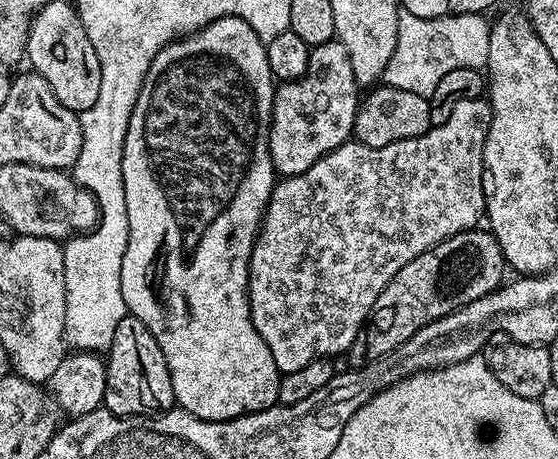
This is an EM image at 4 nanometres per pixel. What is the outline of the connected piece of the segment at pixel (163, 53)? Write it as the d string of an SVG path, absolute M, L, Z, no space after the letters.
M224 16L200 28L198 32L170 40L157 51L143 78L143 94L135 102L135 110L131 110L131 122L123 142L123 194L127 194L129 207L129 241L127 254L123 254L121 275L123 302L128 315L139 318L139 322L151 330L155 342L159 342L159 350L163 350L163 358L171 374L174 401L200 420L234 420L274 407L282 377L275 366L275 358L271 358L271 350L267 350L267 342L263 342L259 330L255 330L253 320L249 317L249 259L253 243L261 231L265 205L271 198L275 183L269 153L275 79L267 62L265 48L266 41L260 40L255 30L251 30L251 26L247 26L247 22L238 16Z

